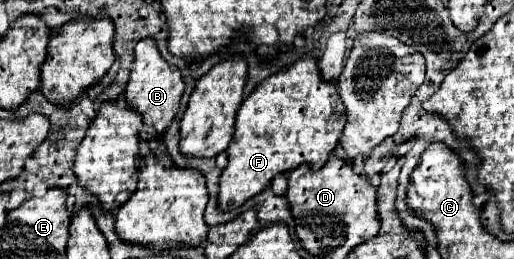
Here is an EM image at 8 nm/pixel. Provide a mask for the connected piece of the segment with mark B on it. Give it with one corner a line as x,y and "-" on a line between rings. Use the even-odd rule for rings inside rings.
152,39
140,41
136,45
136,59
134,59
130,81
128,81
126,93
124,93
126,105
130,105
130,109
134,109
136,113
142,115
144,127
140,131
140,141
156,139
168,131
168,127
178,111
182,93
184,93
184,81
182,81
180,71
162,59
162,55
158,53
156,43

